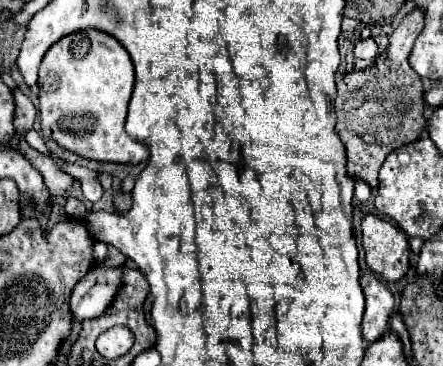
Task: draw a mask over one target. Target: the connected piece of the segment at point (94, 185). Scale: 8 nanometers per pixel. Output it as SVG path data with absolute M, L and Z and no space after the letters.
M65 164L63 170L69 172L71 176L75 176L81 182L81 188L83 188L83 194L85 194L87 200L97 202L103 196L103 188L101 188L101 184L97 180L97 172L87 170L83 166L77 166L77 164Z

